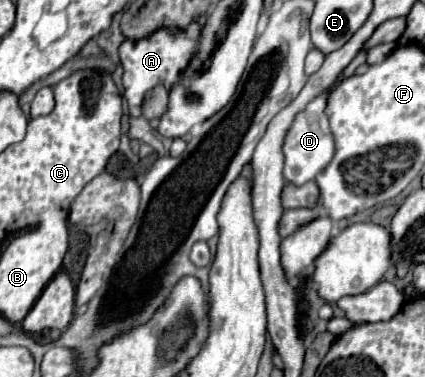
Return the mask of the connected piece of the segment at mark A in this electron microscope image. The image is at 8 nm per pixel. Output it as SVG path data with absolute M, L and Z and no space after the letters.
M191 24L191 28L187 28L187 36L171 36L171 32L155 32L155 36L149 36L147 40L137 40L137 42L125 40L121 44L119 56L125 68L123 86L131 116L141 116L141 100L147 90L151 90L155 84L171 88L171 84L179 80L179 72L183 72L187 60L191 60L191 52L195 52L195 44L199 40L199 28L201 24Z

